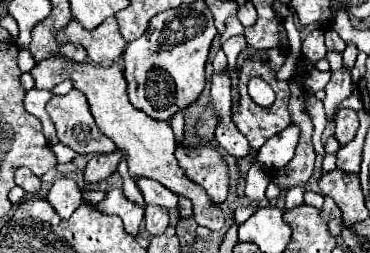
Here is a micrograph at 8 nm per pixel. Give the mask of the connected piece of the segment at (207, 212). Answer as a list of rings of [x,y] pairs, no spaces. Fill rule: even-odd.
[[[58,54],[58,56],[52,56],[52,58],[38,62],[36,68],[32,70],[32,76],[36,80],[36,88],[40,88],[40,90],[52,90],[56,84],[60,84],[64,80],[72,80],[74,88],[84,92],[84,96],[88,98],[90,112],[92,112],[98,128],[110,140],[114,140],[116,148],[122,148],[126,152],[126,162],[128,162],[132,178],[140,178],[140,176],[152,178],[156,182],[164,184],[176,196],[184,196],[184,198],[192,200],[194,220],[200,226],[206,226],[210,230],[220,230],[224,226],[222,210],[210,200],[202,186],[194,184],[186,176],[186,172],[180,168],[178,160],[174,158],[176,142],[174,142],[174,134],[172,134],[170,124],[152,120],[142,110],[136,110],[130,104],[128,92],[126,92],[126,80],[122,74],[122,64],[112,64],[108,68],[94,66],[90,62],[78,64],[78,62],[66,60],[64,56]]]

